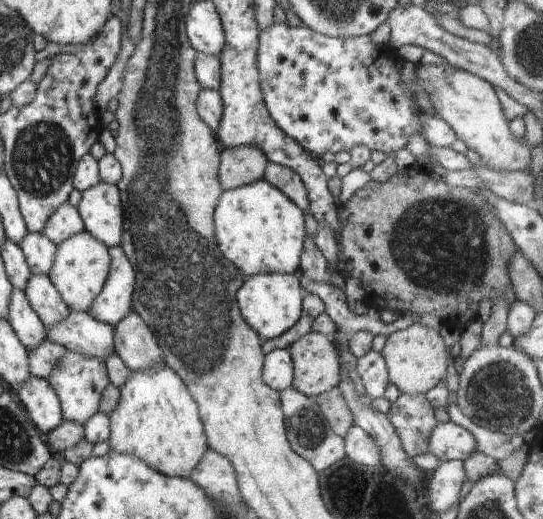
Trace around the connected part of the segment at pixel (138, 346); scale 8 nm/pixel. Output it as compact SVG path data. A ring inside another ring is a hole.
M133 310L116 326L115 352L130 371L147 371L153 365L163 365L163 351L149 326Z

